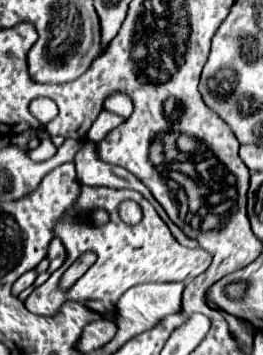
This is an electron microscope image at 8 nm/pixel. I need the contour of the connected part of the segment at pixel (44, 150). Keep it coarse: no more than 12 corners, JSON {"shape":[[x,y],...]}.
{"shape":[[47,138],[35,150],[27,150],[33,162],[45,162],[57,154]]}

